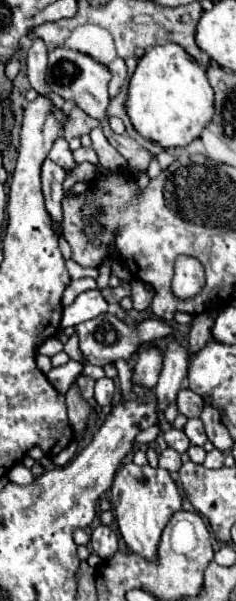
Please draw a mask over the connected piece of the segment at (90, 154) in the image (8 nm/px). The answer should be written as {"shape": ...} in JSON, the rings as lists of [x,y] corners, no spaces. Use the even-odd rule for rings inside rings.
{"shape":[[[81,147],[73,153],[73,159],[75,163],[83,163],[83,161],[93,161],[93,165],[97,165],[97,155],[93,149],[87,149],[87,147]]]}

